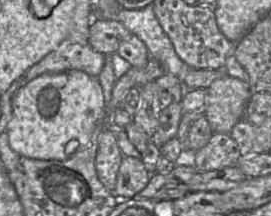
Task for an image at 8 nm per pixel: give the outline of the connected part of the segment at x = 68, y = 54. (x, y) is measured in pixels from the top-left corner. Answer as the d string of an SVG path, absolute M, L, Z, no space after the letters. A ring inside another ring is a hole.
M64 41L26 71L24 79L30 82L44 74L56 74L69 70L80 70L97 78L104 63L105 55L95 51L90 44L81 45L73 41Z

